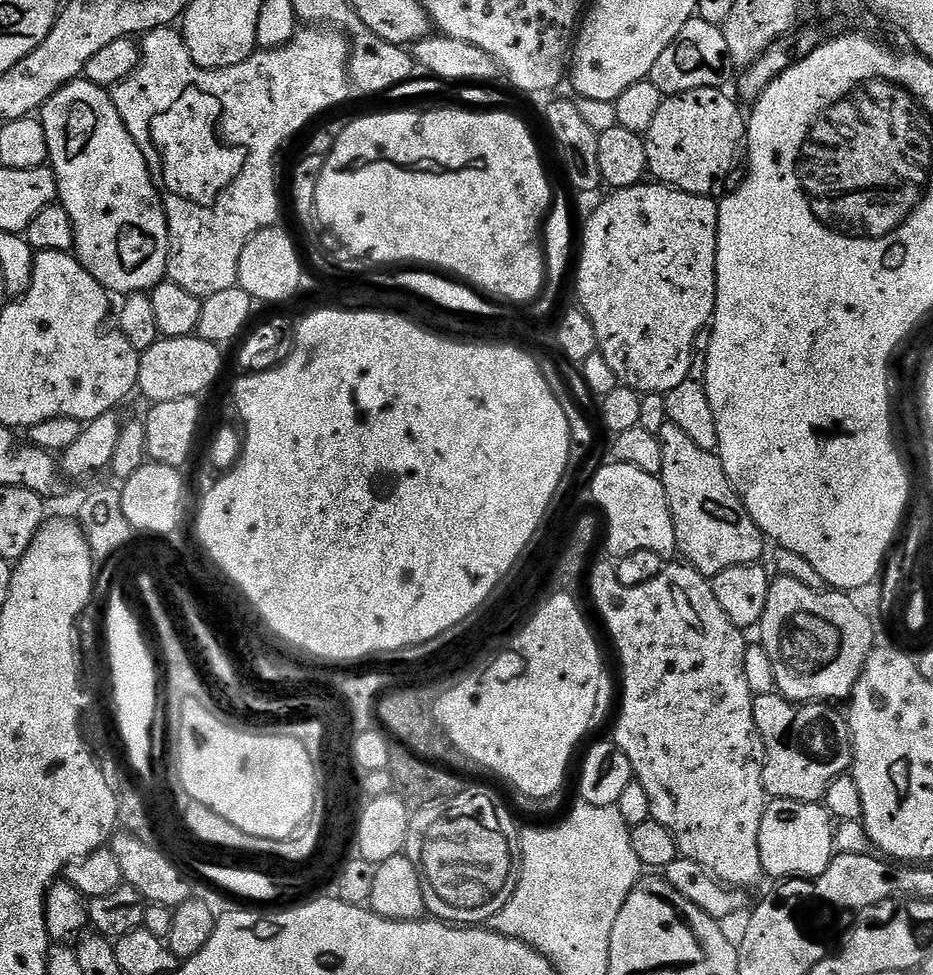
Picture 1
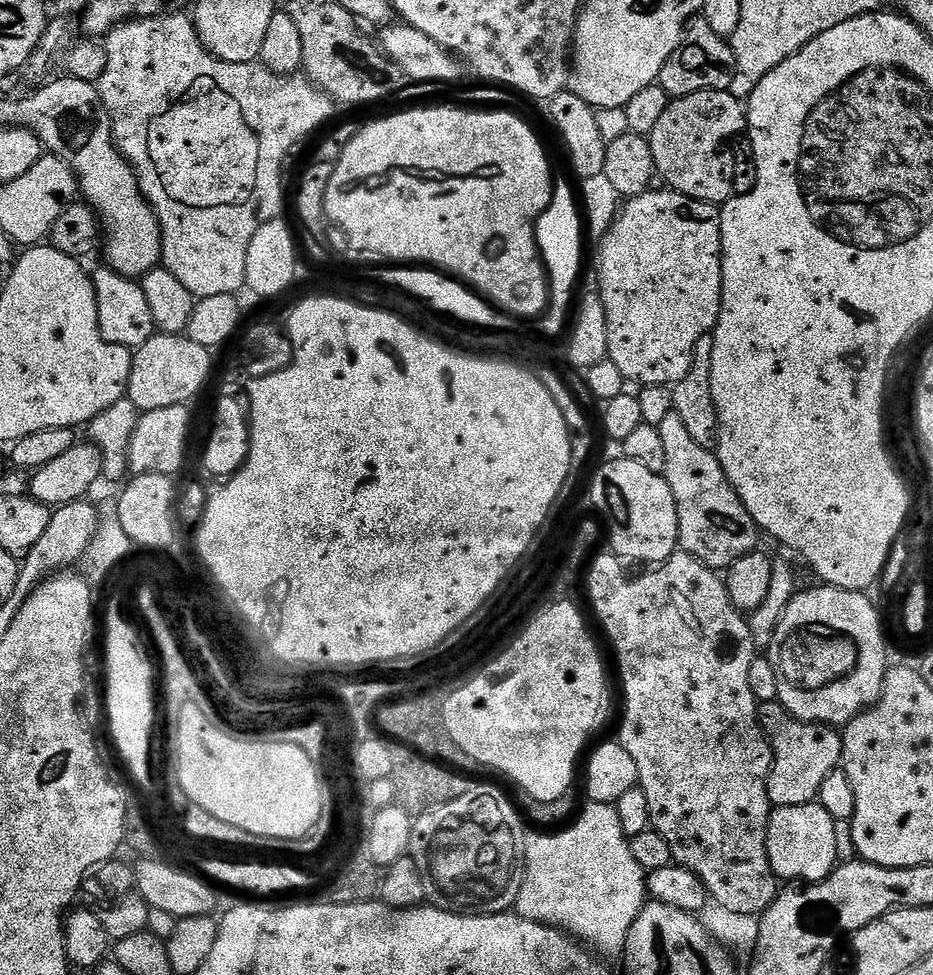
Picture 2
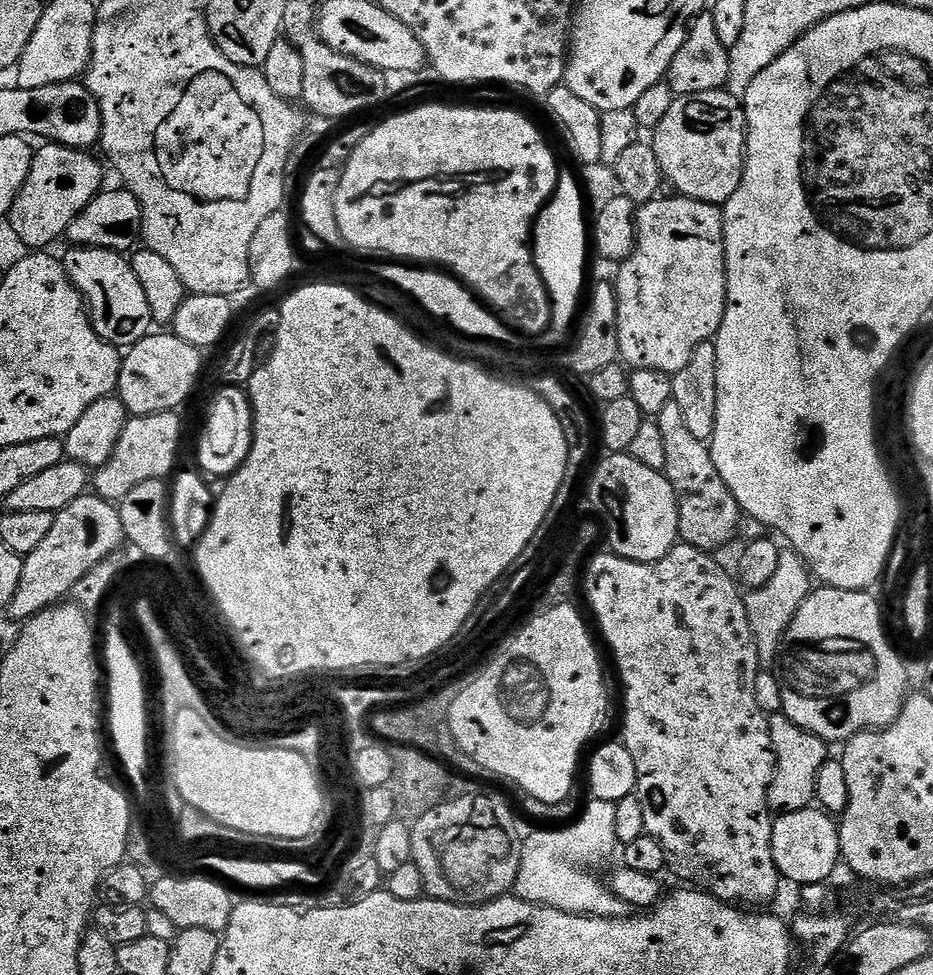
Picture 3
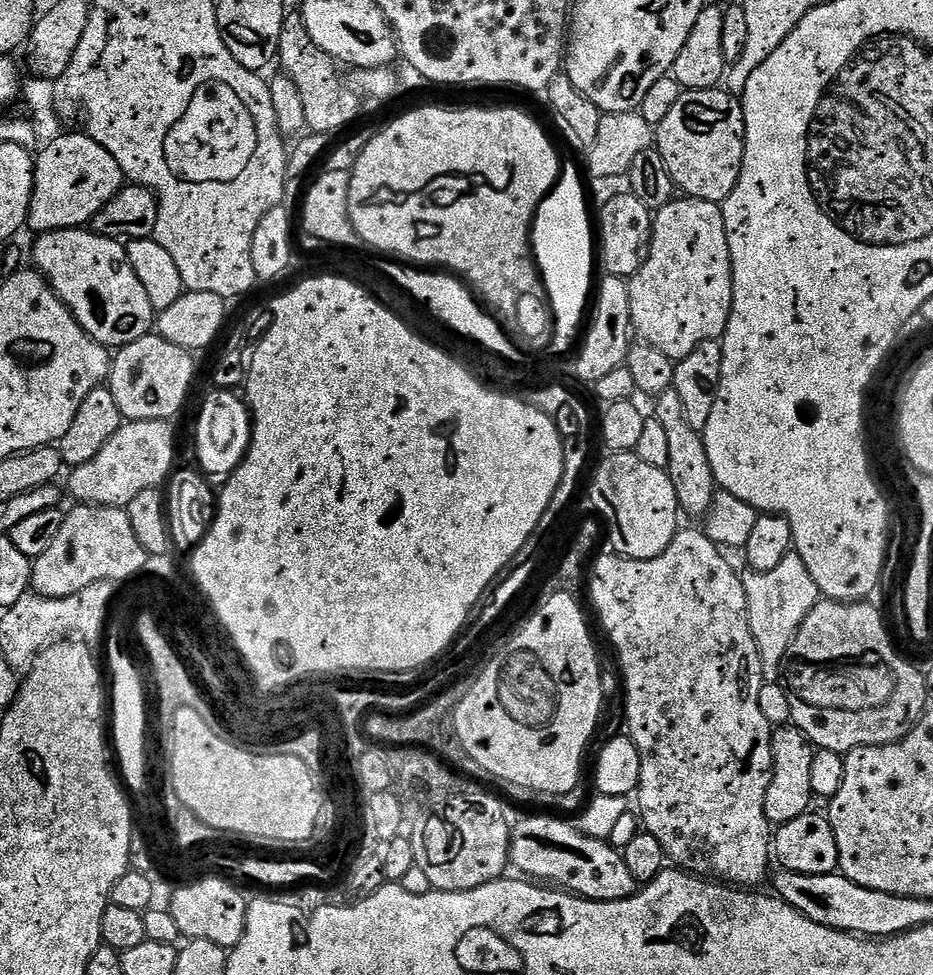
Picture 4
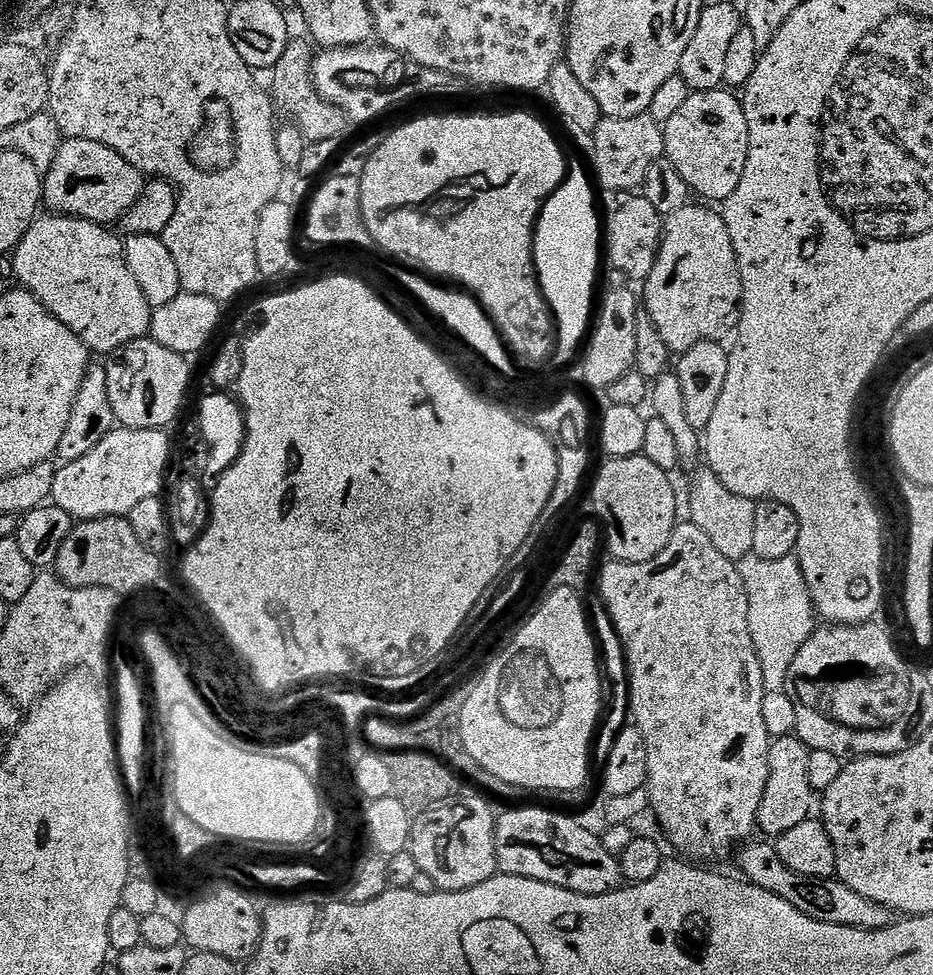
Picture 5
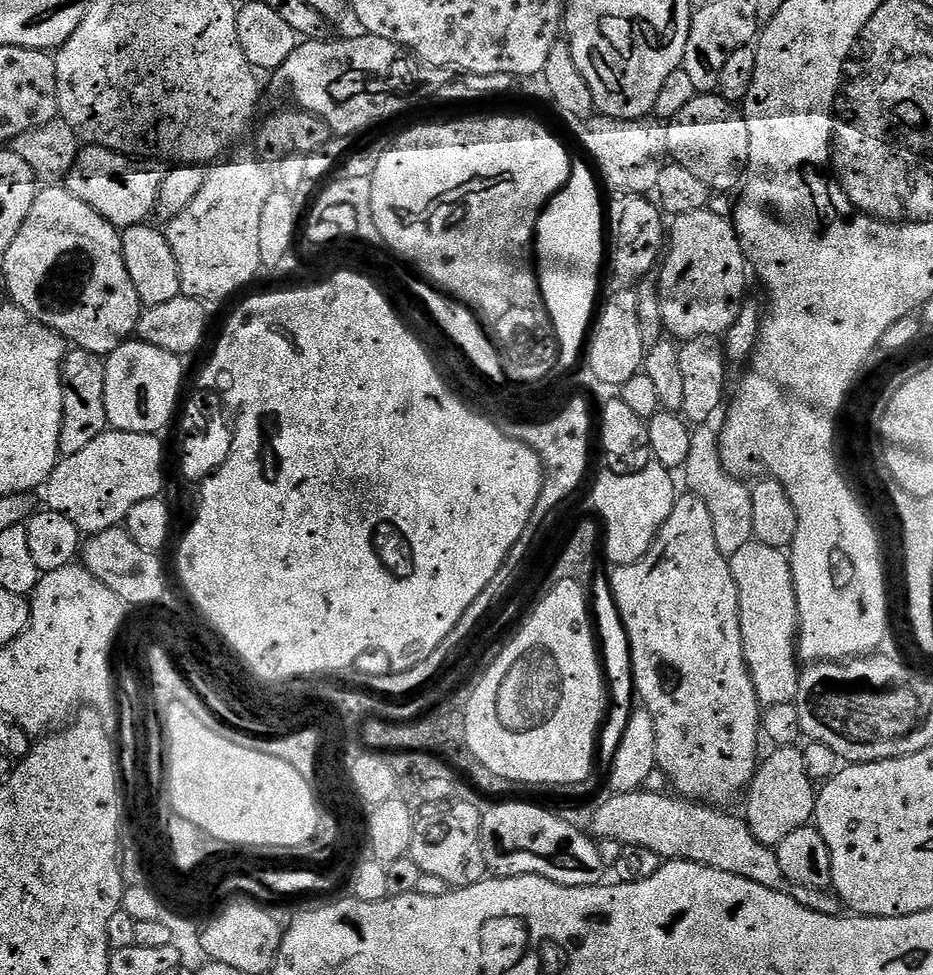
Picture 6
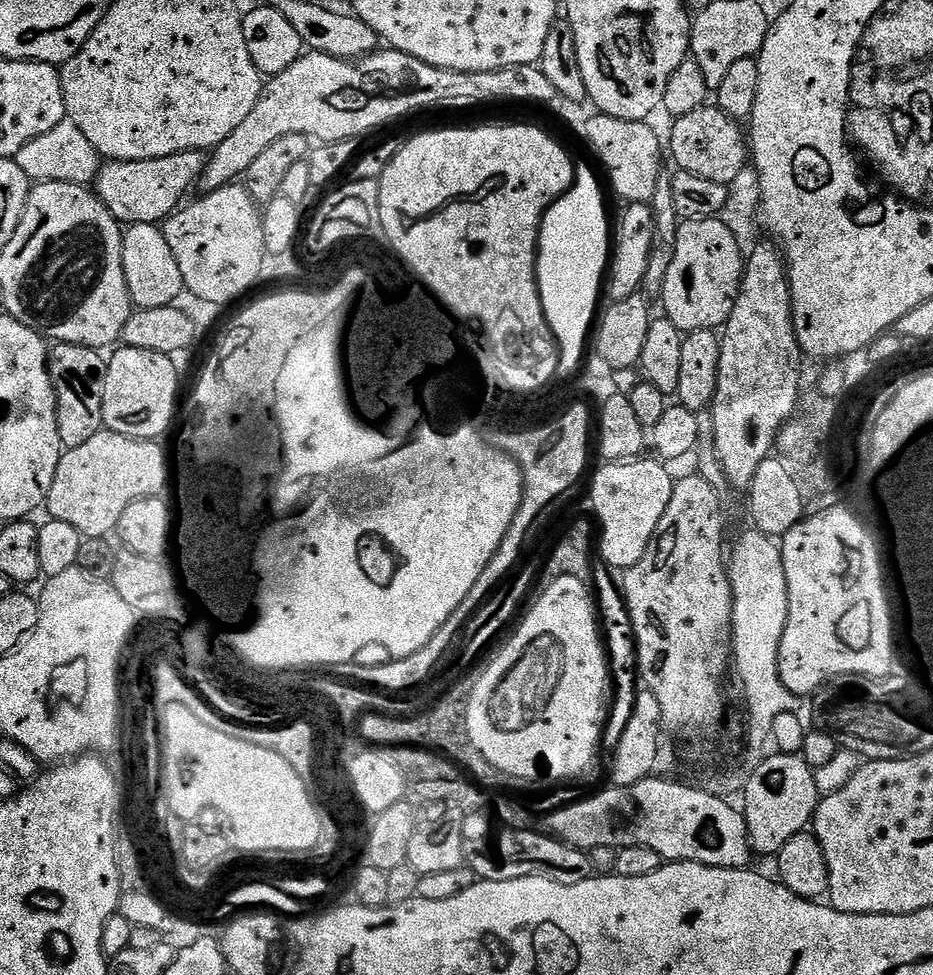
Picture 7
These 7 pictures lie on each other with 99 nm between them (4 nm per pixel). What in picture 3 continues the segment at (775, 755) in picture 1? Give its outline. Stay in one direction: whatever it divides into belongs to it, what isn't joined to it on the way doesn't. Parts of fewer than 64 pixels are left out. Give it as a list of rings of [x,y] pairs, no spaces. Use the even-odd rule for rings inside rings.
[[[783,714],[768,716],[772,753],[776,755],[776,773],[768,788],[768,806],[773,813],[793,812],[813,807],[816,800],[816,775],[829,759],[829,745],[822,738],[802,730]]]

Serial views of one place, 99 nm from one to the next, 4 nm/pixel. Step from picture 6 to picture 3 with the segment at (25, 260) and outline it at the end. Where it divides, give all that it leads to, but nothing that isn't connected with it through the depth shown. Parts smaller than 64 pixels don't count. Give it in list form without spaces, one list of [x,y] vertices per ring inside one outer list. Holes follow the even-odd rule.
[[[77,248],[62,256],[66,274],[84,299],[84,307],[92,320],[94,330],[107,344],[115,344],[121,350],[127,350],[153,331],[150,306],[146,302],[146,293],[134,275],[132,261],[127,255],[106,250],[105,248]]]

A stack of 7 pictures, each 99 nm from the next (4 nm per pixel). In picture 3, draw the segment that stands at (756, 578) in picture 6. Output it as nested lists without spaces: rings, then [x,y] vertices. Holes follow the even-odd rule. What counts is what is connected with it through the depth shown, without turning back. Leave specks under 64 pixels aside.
[[[783,547],[780,551],[777,572],[770,578],[766,585],[751,589],[744,599],[747,620],[750,622],[751,634],[759,654],[761,667],[768,668],[775,663],[775,658],[780,650],[780,640],[784,636],[790,621],[793,620],[798,606],[805,601],[812,591],[812,576],[808,566],[804,563],[795,549]]]

